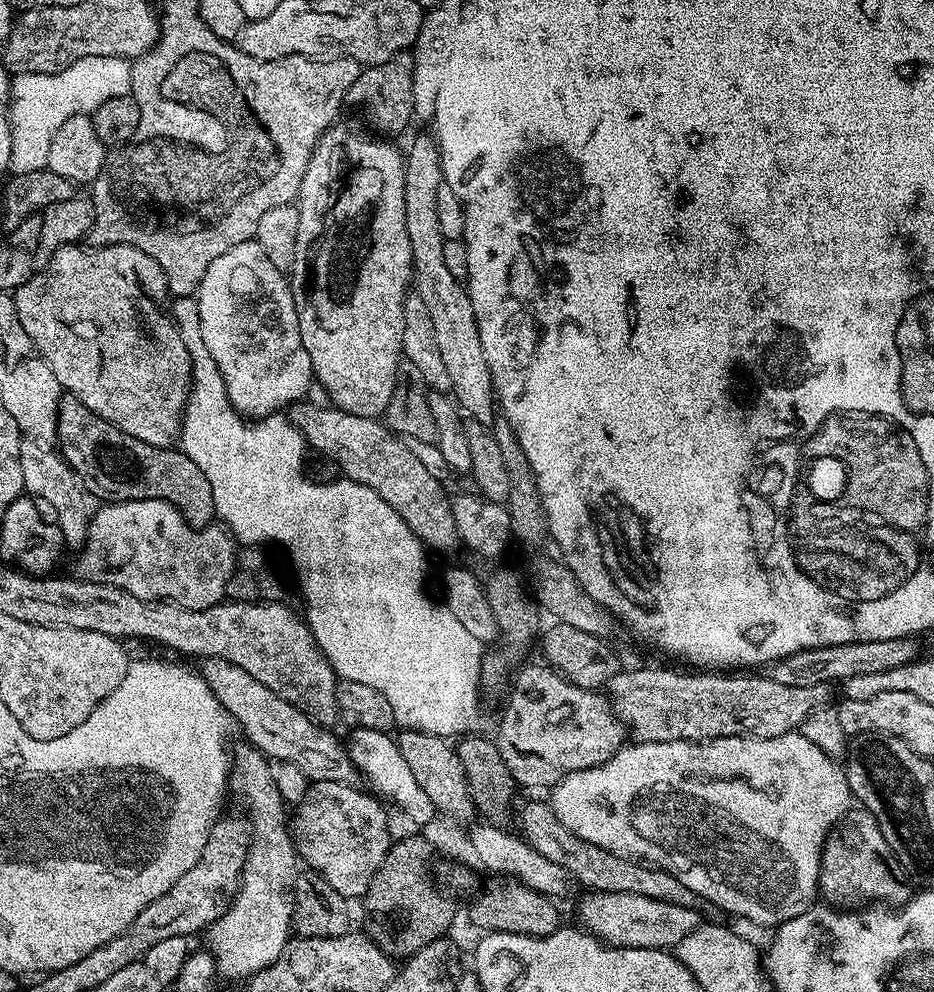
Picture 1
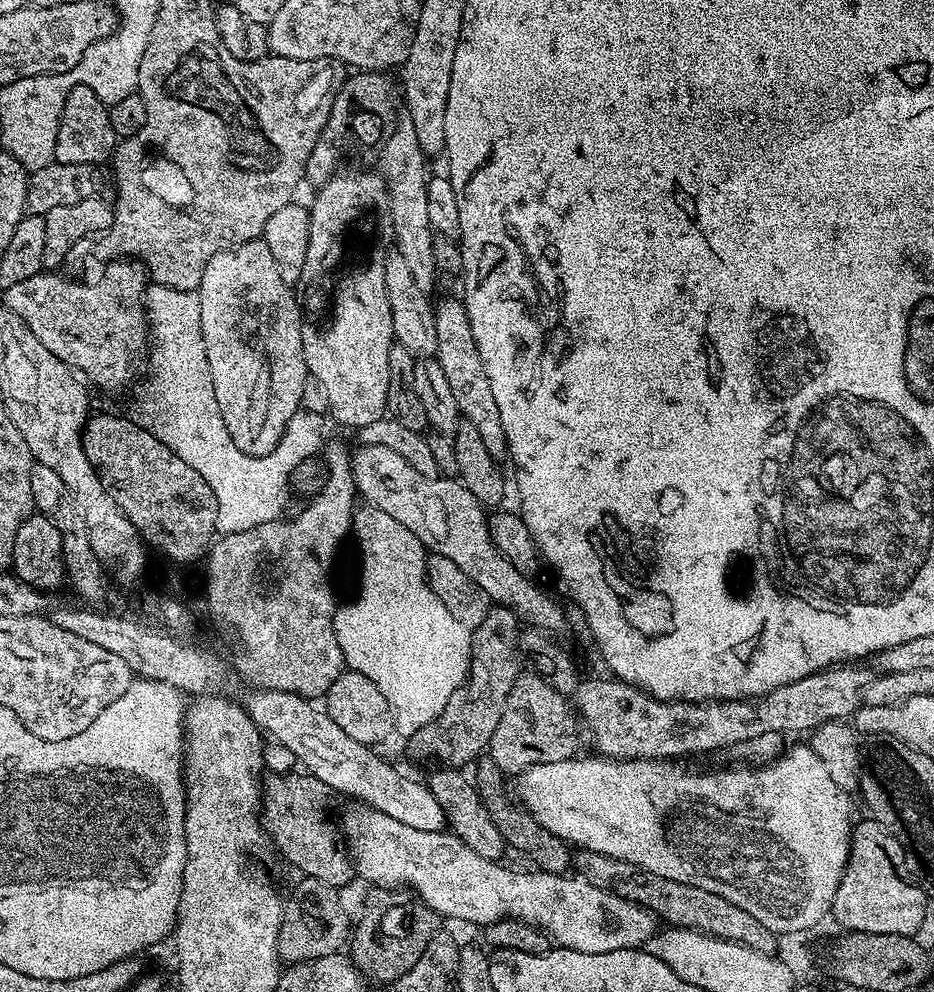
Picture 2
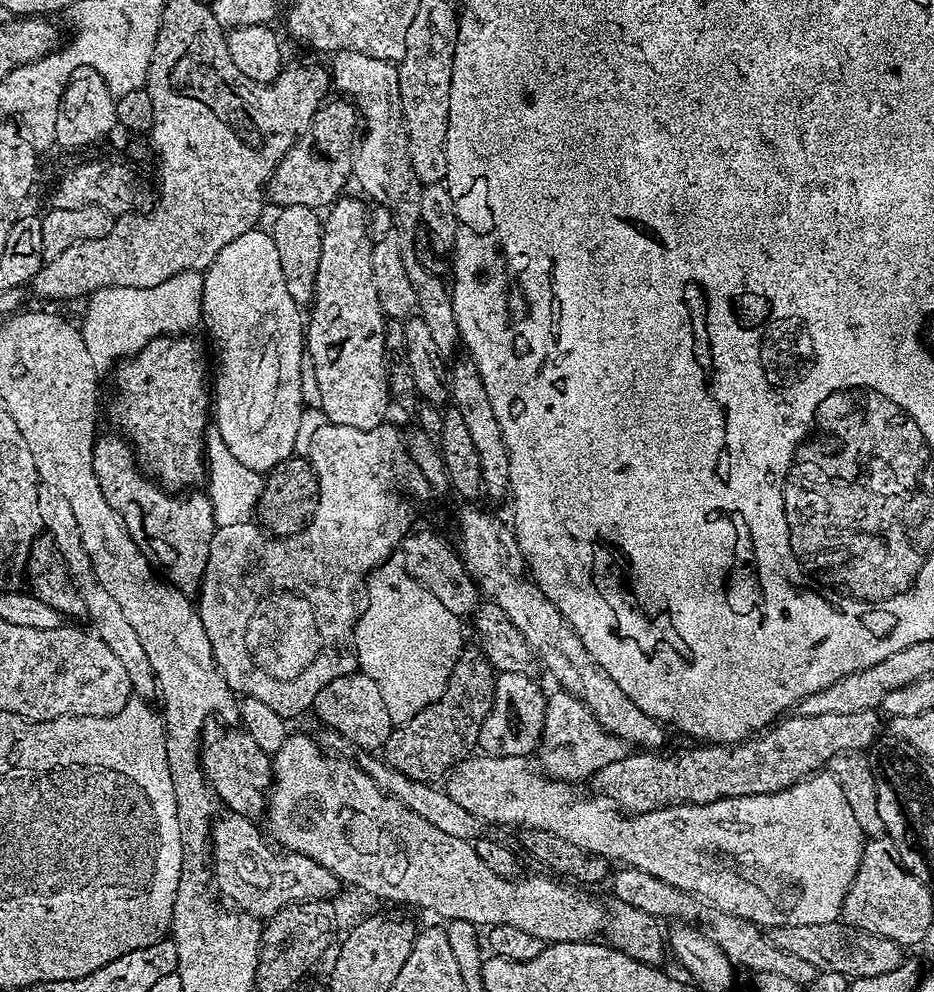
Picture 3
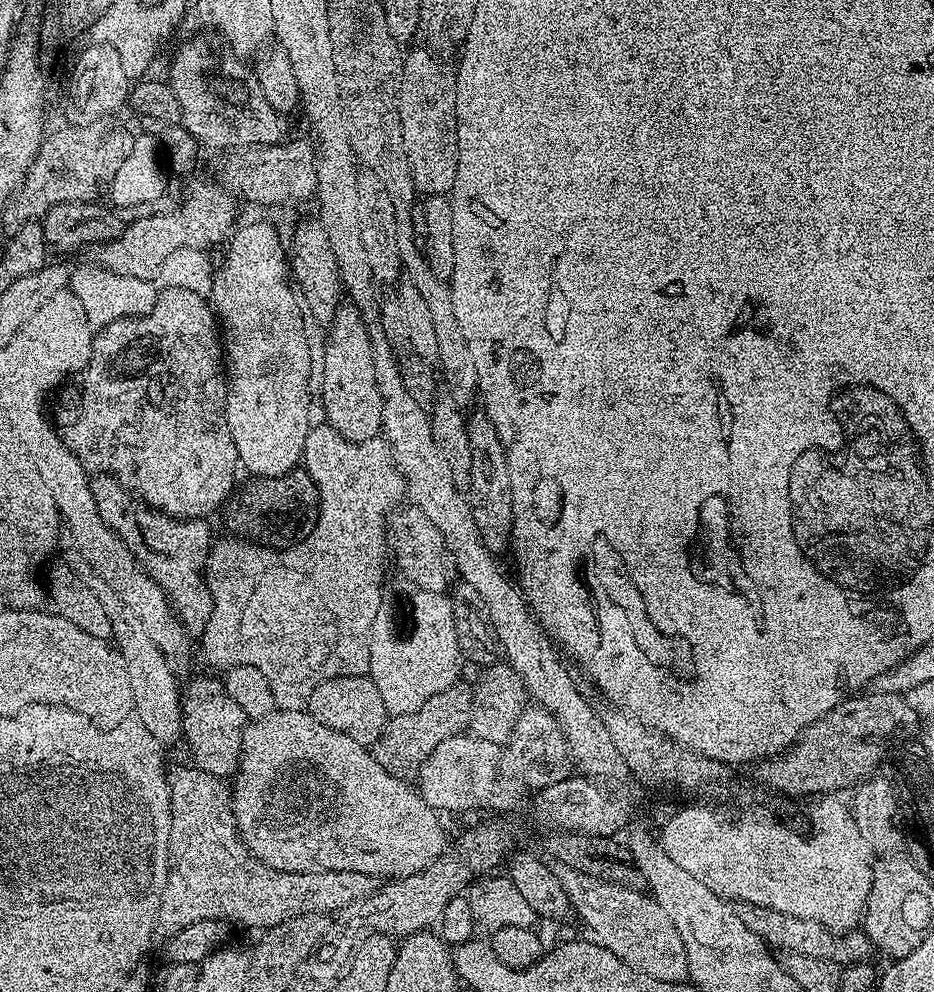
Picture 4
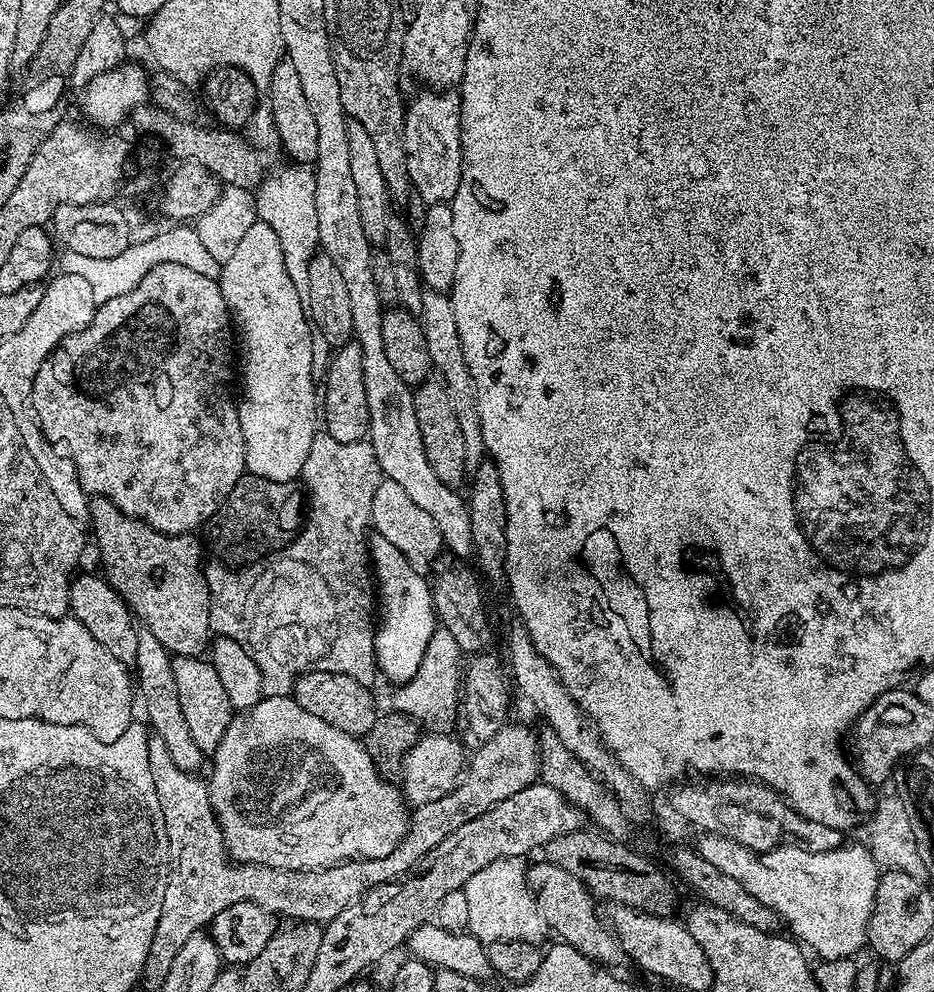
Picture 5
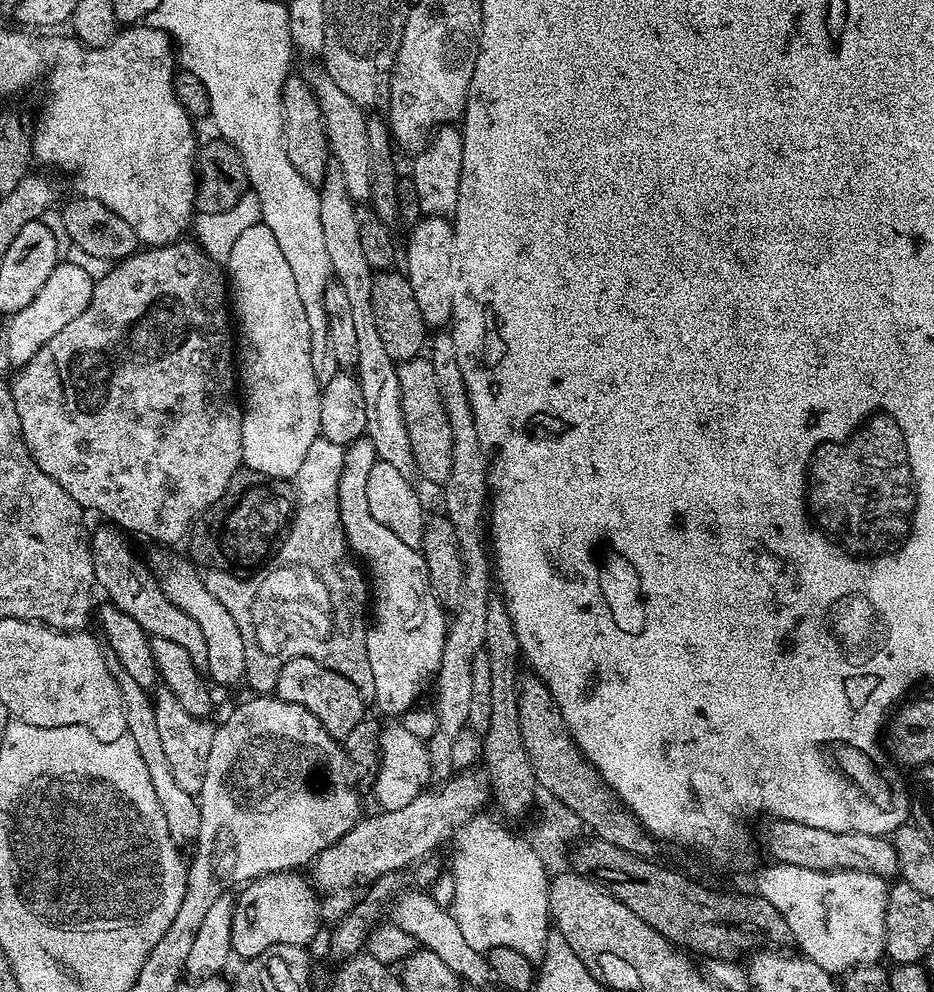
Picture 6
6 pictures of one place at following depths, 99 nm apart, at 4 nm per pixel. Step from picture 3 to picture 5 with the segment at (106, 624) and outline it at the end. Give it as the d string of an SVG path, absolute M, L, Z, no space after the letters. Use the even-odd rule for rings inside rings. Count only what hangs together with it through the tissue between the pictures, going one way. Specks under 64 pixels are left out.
M147 630L138 631L138 654L134 665L134 680L139 691L140 688L144 691L144 708L148 711L149 720L147 723L154 735L162 738L162 743L165 744L166 751L174 761L174 766L178 766L178 770L199 773L201 771L199 768L203 764L205 767L206 753L198 750L194 737L190 735L190 730L186 727L186 717L182 715L182 706L178 702L178 690L174 683L172 656L162 646L162 642L158 642L158 638L154 638L154 634L150 634Z

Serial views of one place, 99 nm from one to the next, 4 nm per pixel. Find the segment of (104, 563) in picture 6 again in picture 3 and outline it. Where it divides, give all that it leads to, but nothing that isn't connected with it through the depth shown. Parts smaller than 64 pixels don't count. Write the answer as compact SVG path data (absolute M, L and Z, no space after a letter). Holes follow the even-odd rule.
M97 435L92 448L94 478L98 478L98 486L102 486L106 502L110 502L122 518L130 538L157 573L185 596L195 597L210 558L210 542L217 529L210 498L200 490L187 494L165 490L142 471L132 445L123 435L115 435Z

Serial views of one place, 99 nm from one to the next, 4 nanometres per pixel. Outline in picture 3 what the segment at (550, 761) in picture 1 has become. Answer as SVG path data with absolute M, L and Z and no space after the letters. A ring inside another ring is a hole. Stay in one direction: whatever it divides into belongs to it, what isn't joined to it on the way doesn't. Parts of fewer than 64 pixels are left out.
M501 672L496 677L496 686L494 688L494 702L490 706L490 714L486 714L486 722L482 722L482 730L480 731L479 747L483 749L489 756L522 756L525 758L531 757L539 749L540 735L544 733L544 715L546 714L546 706L548 701L546 699L546 692L543 692L538 685L535 684L535 679L532 676L526 674L514 674L513 672Z

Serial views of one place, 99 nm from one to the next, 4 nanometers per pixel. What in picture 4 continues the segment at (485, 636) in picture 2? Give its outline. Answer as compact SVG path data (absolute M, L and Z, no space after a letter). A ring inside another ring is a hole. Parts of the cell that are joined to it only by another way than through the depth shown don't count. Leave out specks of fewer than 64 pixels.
M457 682L447 692L439 692L422 702L422 706L410 714L392 716L376 743L371 745L370 751L386 774L399 780L415 781L426 758L430 758L430 754L434 754L434 750L438 750L446 738L454 738L469 731L471 713L471 687L467 683Z

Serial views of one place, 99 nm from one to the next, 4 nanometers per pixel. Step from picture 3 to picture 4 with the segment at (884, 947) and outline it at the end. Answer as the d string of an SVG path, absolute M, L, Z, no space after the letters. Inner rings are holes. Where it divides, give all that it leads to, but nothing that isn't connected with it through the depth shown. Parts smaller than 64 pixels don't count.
M737 903L736 916L750 934L758 934L762 943L769 949L783 954L807 954L813 958L826 958L841 966L862 963L873 955L872 939L862 930L837 930L822 926L810 918L798 918L794 914L782 914L782 910L770 910L770 906L754 906ZM777 948L777 949L776 949Z

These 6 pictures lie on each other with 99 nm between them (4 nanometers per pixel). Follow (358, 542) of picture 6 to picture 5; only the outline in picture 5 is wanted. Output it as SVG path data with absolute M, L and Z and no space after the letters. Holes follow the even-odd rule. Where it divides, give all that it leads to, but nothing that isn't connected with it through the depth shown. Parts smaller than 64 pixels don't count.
M372 534L367 537L367 542L368 558L374 573L374 588L378 593L378 623L375 625L376 666L381 677L393 680L393 685L399 686L414 678L414 674L418 674L418 666L422 666L426 646L430 646L430 638L438 627L432 601L432 585L429 577L421 569L415 568L400 550L390 546L386 538Z

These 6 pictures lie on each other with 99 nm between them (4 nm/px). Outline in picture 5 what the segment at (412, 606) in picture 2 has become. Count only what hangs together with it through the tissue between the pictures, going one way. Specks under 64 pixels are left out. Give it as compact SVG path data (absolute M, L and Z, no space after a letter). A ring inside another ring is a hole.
M437 627L430 638L430 646L426 646L426 654L422 658L422 666L418 666L418 674L395 689L392 696L391 711L400 712L416 721L417 725L424 724L429 733L451 733L452 723L458 720L458 705L462 700L462 653L458 642L444 628Z

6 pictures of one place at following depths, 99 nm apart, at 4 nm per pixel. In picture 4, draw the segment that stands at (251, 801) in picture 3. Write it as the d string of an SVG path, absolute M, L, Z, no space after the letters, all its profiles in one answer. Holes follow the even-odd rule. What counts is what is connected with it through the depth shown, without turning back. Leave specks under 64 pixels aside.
M200 676L192 680L182 692L180 701L182 718L184 719L183 743L188 743L192 751L191 763L200 768L206 775L221 778L235 777L240 766L242 738L246 727L246 717L242 706L226 694L223 679L212 676Z

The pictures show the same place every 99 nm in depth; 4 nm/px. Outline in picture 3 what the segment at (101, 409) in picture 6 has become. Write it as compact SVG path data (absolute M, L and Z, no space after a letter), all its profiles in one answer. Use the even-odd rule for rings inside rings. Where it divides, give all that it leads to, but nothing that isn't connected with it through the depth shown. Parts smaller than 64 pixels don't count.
M165 334L157 336L155 340L150 341L141 352L127 358L121 359L115 365L116 368L116 401L112 404L112 416L116 419L119 431L125 440L132 445L143 471L151 476L157 484L168 490L188 490L205 479L206 476L206 433L210 428L210 364L204 357L204 348L193 337L188 334Z

